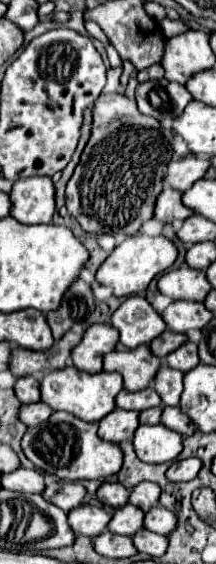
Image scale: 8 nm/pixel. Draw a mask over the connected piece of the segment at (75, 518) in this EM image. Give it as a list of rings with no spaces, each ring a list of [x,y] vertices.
[[[78,506],[68,514],[68,522],[74,528],[76,534],[84,536],[100,536],[106,530],[106,524],[110,522],[110,512],[106,508],[98,506]]]

